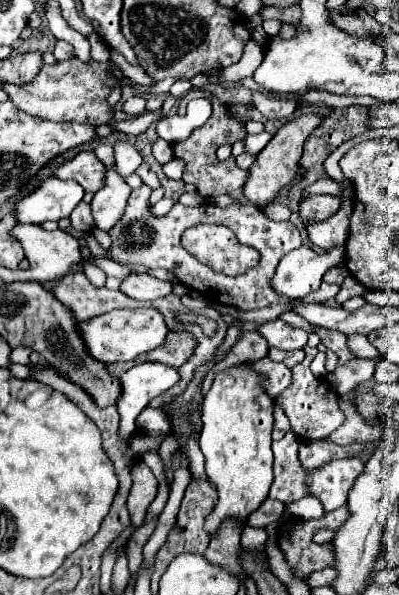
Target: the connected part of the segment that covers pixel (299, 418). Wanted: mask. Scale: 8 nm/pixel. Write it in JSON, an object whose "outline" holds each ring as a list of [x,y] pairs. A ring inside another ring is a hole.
{"outline":[[[304,347],[306,351],[306,359],[298,365],[292,367],[292,383],[290,387],[286,387],[282,393],[278,393],[274,397],[274,401],[286,411],[292,431],[298,437],[304,439],[324,439],[324,435],[330,435],[334,429],[338,429],[344,423],[344,413],[338,407],[338,399],[334,397],[334,391],[330,391],[328,385],[324,385],[326,381],[314,377],[314,373],[310,371],[310,361],[314,359],[314,355],[318,353],[316,347]]]}

